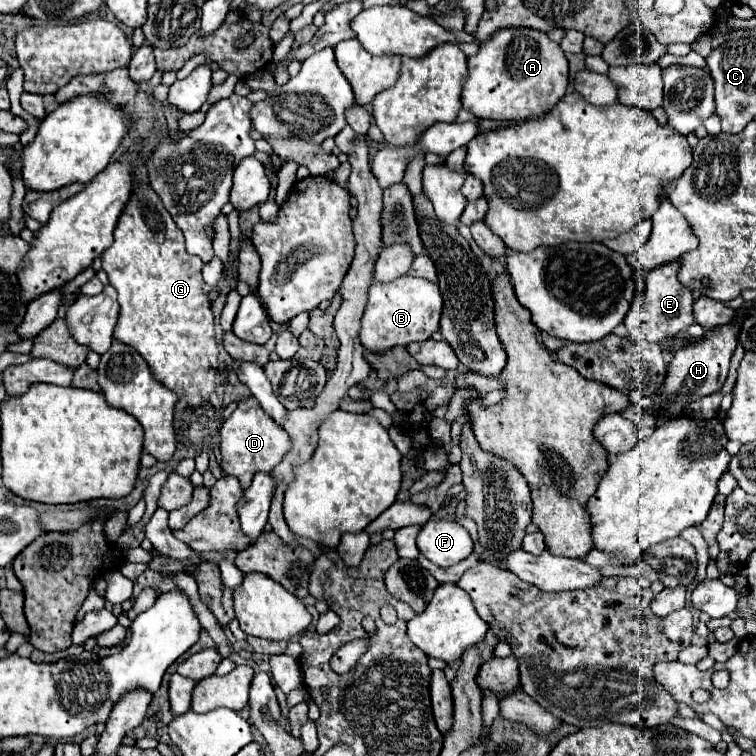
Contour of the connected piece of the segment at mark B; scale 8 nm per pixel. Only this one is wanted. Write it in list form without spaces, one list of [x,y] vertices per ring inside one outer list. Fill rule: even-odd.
[[[400,276],[394,282],[374,282],[368,292],[368,304],[362,316],[360,340],[368,352],[386,352],[394,346],[428,340],[436,330],[442,314],[440,288],[434,282],[414,276]]]

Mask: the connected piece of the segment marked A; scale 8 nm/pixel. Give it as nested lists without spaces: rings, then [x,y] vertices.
[[[498,30],[480,44],[474,56],[468,56],[468,78],[462,90],[462,108],[472,112],[476,118],[488,118],[496,122],[512,122],[540,116],[556,106],[556,102],[566,94],[568,86],[568,60],[560,44],[552,42],[548,34],[540,30]]]

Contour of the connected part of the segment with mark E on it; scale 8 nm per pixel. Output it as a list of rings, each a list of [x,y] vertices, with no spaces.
[[[672,262],[668,266],[660,266],[656,270],[652,270],[652,274],[646,276],[646,286],[640,292],[640,310],[630,310],[630,314],[624,320],[624,326],[628,330],[628,334],[634,340],[646,340],[646,342],[660,342],[664,338],[670,338],[678,332],[682,332],[684,328],[688,328],[690,324],[694,324],[694,314],[692,314],[692,292],[688,292],[688,288],[684,288],[678,280],[678,268],[680,262]]]

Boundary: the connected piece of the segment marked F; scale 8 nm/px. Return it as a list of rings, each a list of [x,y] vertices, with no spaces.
[[[430,518],[418,534],[418,550],[436,566],[452,566],[472,554],[472,538],[452,520]]]

